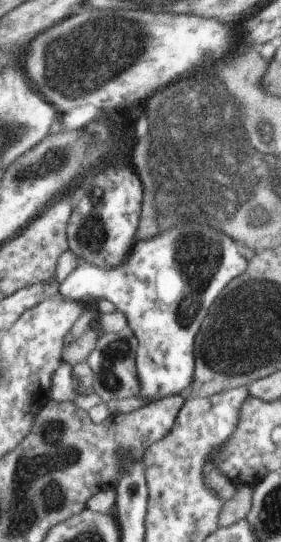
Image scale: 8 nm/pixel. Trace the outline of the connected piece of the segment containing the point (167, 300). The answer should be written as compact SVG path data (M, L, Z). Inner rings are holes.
M205 222L180 223L156 237L137 242L128 259L110 270L86 266L84 260L69 249L58 262L57 280L61 283L60 293L67 300L86 303L87 299L106 299L127 317L129 326L139 339L135 366L140 389L136 397L155 402L168 396L177 396L193 384L197 337L202 324L218 296L233 279L245 274L249 268L249 260L240 251L240 246L241 243L230 234L222 233Z

